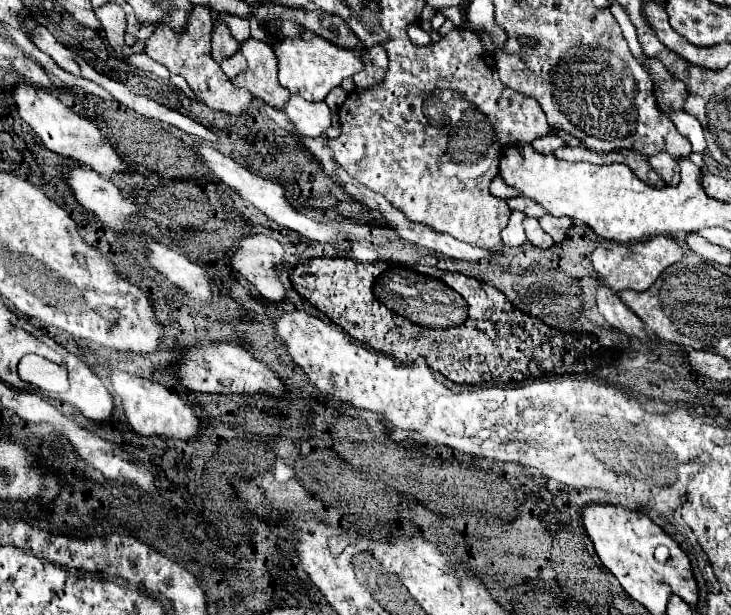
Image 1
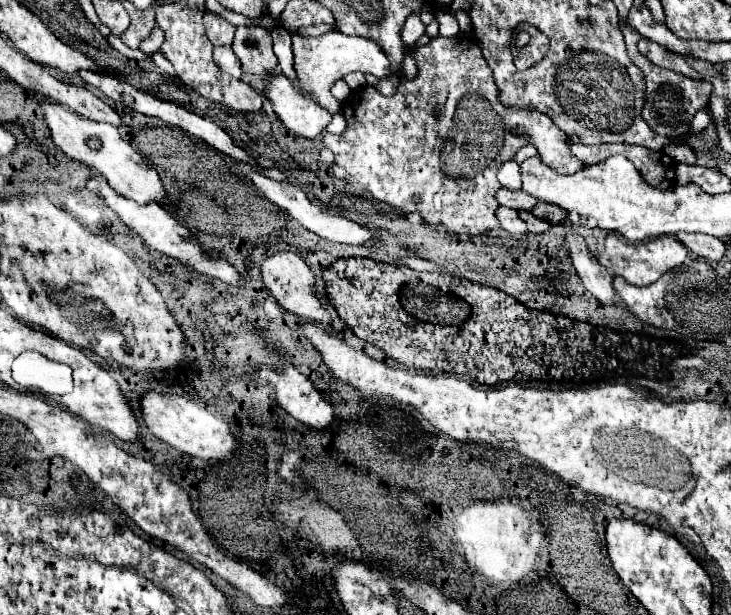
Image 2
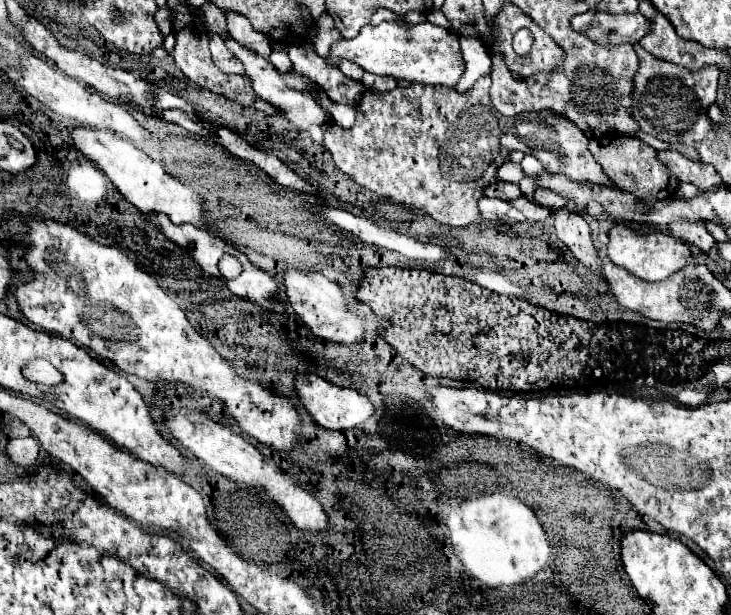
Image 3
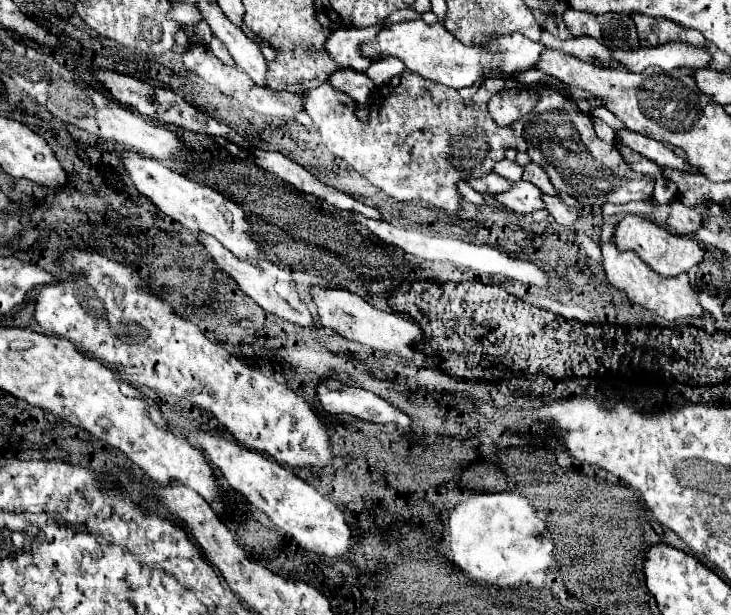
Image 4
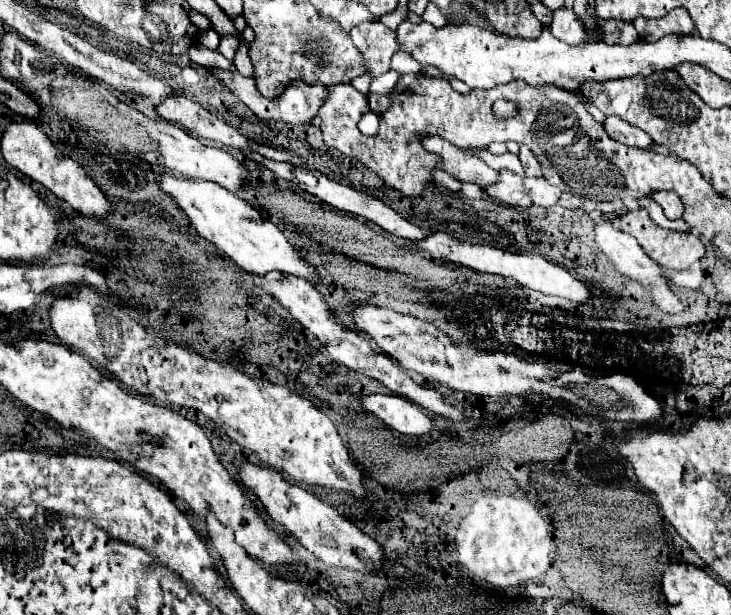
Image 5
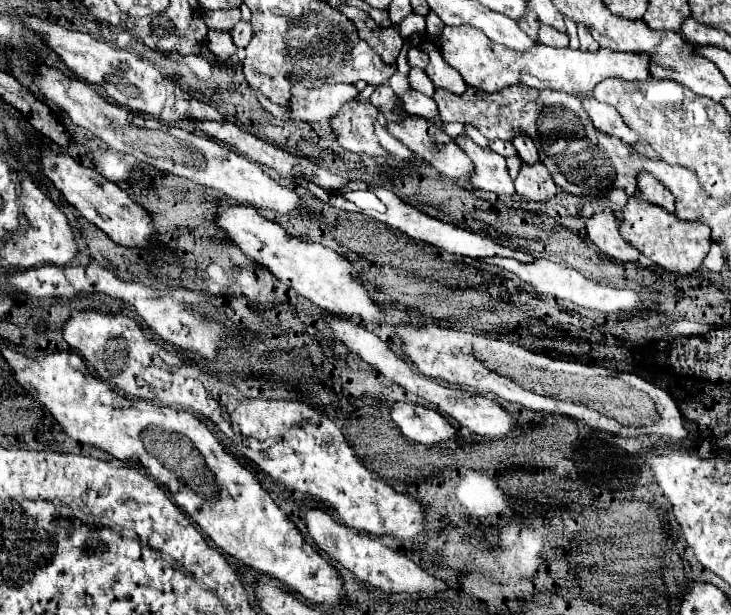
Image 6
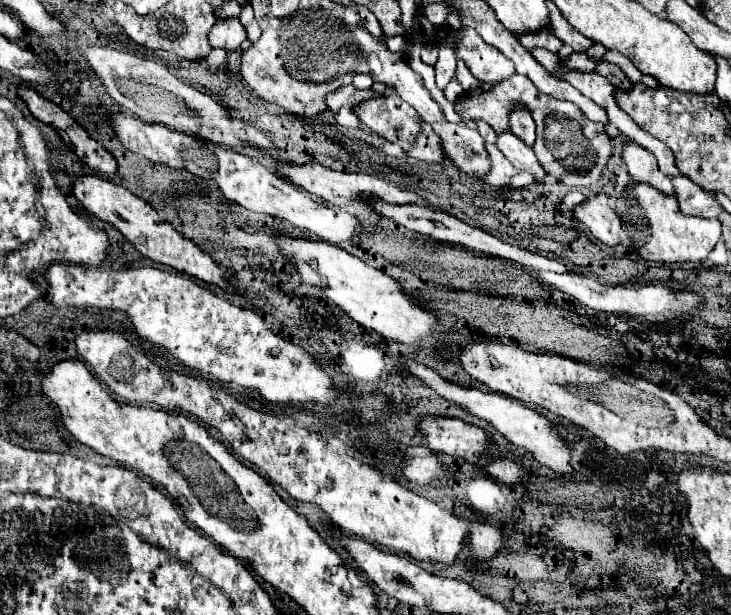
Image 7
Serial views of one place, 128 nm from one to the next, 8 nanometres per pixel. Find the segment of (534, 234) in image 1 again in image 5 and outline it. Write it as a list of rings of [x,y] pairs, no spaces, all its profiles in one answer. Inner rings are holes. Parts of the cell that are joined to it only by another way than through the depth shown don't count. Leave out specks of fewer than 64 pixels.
[[[502,170],[500,178],[502,178],[502,182],[490,186],[488,192],[486,192],[492,200],[520,208],[520,210],[528,210],[528,208],[534,206],[526,188],[524,188],[524,184],[522,184],[522,176],[510,172],[510,170]]]

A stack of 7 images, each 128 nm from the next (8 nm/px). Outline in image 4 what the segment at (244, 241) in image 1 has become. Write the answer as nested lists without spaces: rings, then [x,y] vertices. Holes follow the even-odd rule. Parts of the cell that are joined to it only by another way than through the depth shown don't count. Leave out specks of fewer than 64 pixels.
[[[314,286],[314,288],[310,288],[310,298],[316,304],[320,326],[336,330],[346,340],[372,346],[374,350],[392,352],[392,354],[398,354],[398,356],[402,356],[406,360],[424,360],[426,358],[420,350],[414,350],[410,346],[410,342],[418,342],[422,338],[422,330],[420,330],[420,326],[414,320],[406,318],[404,314],[388,312],[388,310],[378,310],[378,308],[370,306],[358,294],[346,292],[342,288],[322,290],[322,288]]]

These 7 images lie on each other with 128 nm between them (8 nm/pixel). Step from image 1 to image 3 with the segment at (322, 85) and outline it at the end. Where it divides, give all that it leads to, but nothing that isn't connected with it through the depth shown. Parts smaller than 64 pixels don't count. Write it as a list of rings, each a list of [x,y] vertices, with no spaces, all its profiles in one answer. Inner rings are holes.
[[[382,22],[378,26],[368,24],[356,38],[342,38],[332,44],[332,52],[324,60],[330,66],[338,66],[340,60],[350,60],[376,76],[392,76],[396,80],[404,78],[410,82],[442,86],[456,86],[464,74],[464,58],[460,52],[458,34],[430,22],[412,26],[400,26],[396,22]]]

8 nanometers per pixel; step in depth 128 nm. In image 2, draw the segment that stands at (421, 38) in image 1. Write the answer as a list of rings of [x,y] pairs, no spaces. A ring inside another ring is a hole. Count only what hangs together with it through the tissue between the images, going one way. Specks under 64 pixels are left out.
[[[410,16],[402,28],[402,40],[406,46],[414,44],[416,40],[420,40],[420,36],[424,34],[424,24],[420,20],[420,16]]]

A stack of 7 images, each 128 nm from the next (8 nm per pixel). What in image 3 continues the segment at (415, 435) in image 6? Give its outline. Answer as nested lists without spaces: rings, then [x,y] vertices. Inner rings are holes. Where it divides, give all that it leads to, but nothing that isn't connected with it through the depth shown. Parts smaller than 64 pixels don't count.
[[[302,372],[296,376],[296,384],[294,384],[296,396],[300,400],[300,404],[306,408],[306,412],[312,416],[312,420],[328,430],[346,430],[346,428],[354,428],[358,424],[362,424],[364,420],[368,420],[374,414],[374,406],[370,404],[368,398],[360,396],[356,390],[350,388],[338,388],[330,382],[326,382],[324,378],[320,378],[314,372]]]

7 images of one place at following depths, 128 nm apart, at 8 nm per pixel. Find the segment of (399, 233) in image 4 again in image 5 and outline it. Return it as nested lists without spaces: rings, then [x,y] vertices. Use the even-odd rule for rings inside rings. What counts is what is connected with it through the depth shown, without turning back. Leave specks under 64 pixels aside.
[[[432,232],[424,240],[416,240],[414,246],[424,250],[424,252],[428,252],[436,260],[454,262],[454,264],[460,264],[464,268],[472,268],[476,272],[498,274],[502,278],[510,278],[510,280],[518,282],[520,286],[526,286],[530,290],[538,290],[542,294],[568,298],[568,300],[578,302],[578,304],[594,300],[594,296],[590,294],[590,290],[588,290],[588,286],[584,282],[576,280],[562,266],[556,266],[556,264],[548,262],[546,258],[542,258],[538,254],[514,254],[514,252],[508,252],[508,250],[502,250],[502,248],[494,248],[494,246],[482,246],[482,244],[464,242],[464,240],[458,240],[458,238],[454,238],[450,234],[444,234],[444,232]]]

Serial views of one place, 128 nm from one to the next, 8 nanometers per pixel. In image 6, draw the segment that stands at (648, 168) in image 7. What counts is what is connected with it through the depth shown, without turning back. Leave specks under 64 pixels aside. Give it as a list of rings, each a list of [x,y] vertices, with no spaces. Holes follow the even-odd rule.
[[[640,174],[638,190],[640,190],[640,196],[644,200],[648,200],[648,202],[652,202],[656,206],[662,206],[668,212],[674,212],[674,196],[672,196],[672,192],[668,192],[668,188],[664,188],[650,174]]]

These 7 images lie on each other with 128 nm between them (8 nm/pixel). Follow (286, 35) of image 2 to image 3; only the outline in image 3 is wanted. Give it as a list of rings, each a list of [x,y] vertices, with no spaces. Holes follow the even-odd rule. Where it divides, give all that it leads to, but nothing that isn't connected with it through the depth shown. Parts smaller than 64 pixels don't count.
[[[276,44],[272,56],[270,56],[270,62],[280,70],[280,72],[292,72],[292,62],[288,58],[288,52],[284,48],[284,44]],[[308,88],[308,92],[320,102],[320,106],[328,112],[328,116],[332,118],[332,122],[334,124],[338,124],[338,126],[342,126],[342,128],[350,128],[352,124],[354,124],[354,108],[352,106],[346,106],[346,104],[338,104],[338,102],[332,102],[326,94],[324,94],[324,90],[320,90],[320,88]]]

